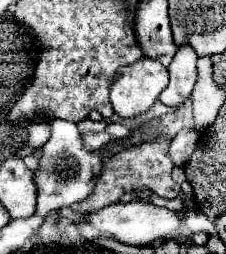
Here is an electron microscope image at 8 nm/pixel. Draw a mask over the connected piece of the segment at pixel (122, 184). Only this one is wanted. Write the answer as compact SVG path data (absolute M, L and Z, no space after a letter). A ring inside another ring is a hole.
M161 133L157 139L147 141L145 145L125 149L125 153L119 153L119 157L113 157L109 161L109 165L105 165L103 173L97 177L97 185L95 185L93 193L89 195L89 201L77 203L71 209L75 213L93 213L93 211L99 211L107 205L117 203L123 193L129 193L129 191L135 191L135 189L141 189L141 187L149 187L159 197L167 197L167 199L179 197L181 187L171 179L173 165L167 157L167 147L169 147L169 139L167 139L165 133Z

